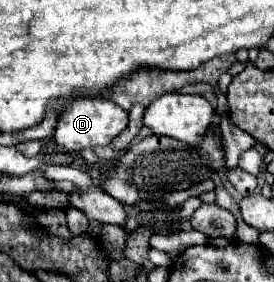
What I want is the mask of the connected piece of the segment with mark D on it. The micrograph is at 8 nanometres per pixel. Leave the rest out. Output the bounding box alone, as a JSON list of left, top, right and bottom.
[53,99,129,153]

